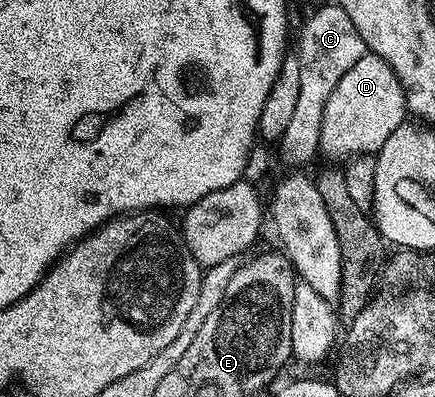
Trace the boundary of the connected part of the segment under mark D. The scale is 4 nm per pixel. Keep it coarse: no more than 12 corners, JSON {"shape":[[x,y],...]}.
{"shape":[[366,54],[326,102],[319,155],[375,154],[405,120],[404,91]]}

